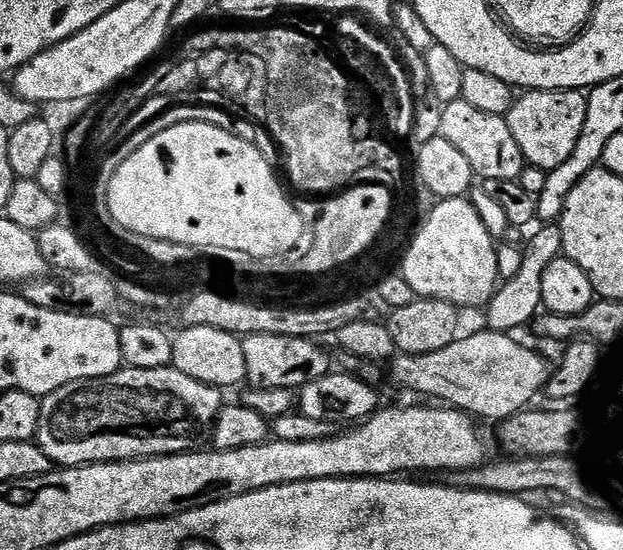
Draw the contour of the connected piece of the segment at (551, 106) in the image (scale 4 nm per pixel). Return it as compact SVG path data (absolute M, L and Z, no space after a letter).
M531 90L522 93L507 115L511 136L515 136L515 144L519 144L526 163L546 172L559 168L559 164L571 156L586 118L587 97L579 90Z

